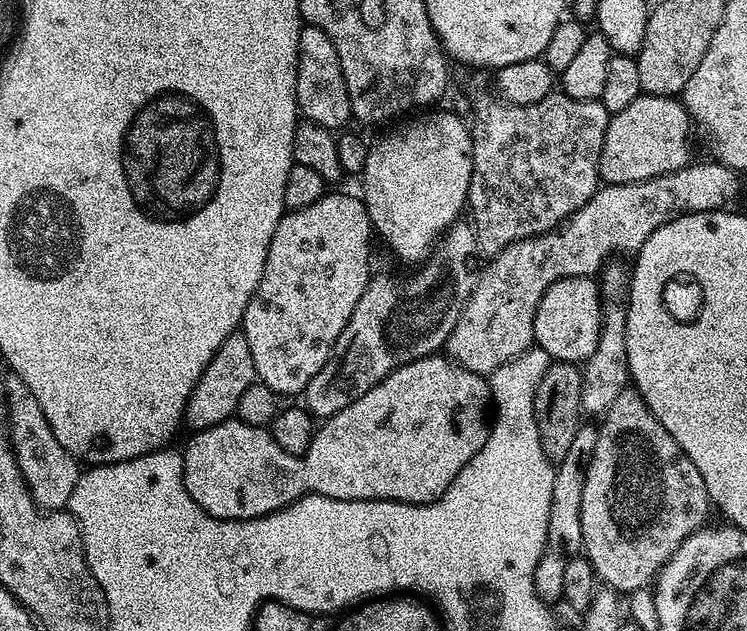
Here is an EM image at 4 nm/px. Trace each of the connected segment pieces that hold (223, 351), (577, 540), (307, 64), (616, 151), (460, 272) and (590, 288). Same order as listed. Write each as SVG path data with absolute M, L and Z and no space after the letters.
M237 330L226 338L226 342L222 342L222 346L218 346L206 370L202 370L202 378L198 378L188 399L183 423L187 427L189 424L192 432L201 432L210 426L218 426L224 420L233 419L242 393L251 384L257 383L257 380L254 358L250 354L250 342L246 342L243 331Z
M581 423L580 428L574 434L574 442L566 453L566 458L562 458L555 465L556 477L554 478L554 494L550 498L550 522L546 526L546 546L536 567L536 593L546 602L559 601L563 597L562 570L566 570L568 557L573 555L574 550L579 549L584 542L582 538L582 486L588 457L594 454L597 431L595 423Z
M311 26L300 29L300 49L298 50L298 70L296 71L296 107L299 115L306 120L313 120L318 126L340 130L347 120L353 119L350 106L350 94L346 90L346 78L334 50L334 42L326 38L322 30Z
M641 94L626 110L611 113L600 155L600 179L604 184L633 184L670 174L693 163L694 121L676 96Z
M457 222L436 241L431 256L417 267L420 269L413 276L408 276L405 280L395 280L392 276L373 275L362 298L358 298L358 306L354 306L354 314L350 314L350 322L346 322L346 330L338 334L338 342L334 342L334 350L326 366L322 366L322 370L318 370L318 374L314 374L314 378L310 378L310 382L304 387L303 407L316 418L333 416L338 414L338 410L346 410L350 402L362 398L366 390L382 382L382 378L386 378L395 368L401 368L404 364L420 360L424 356L437 355L447 345L450 334L474 290L478 269L482 264L481 256L480 248L476 244L476 232L471 223Z
M593 277L562 278L551 284L546 290L546 294L542 294L542 302L538 302L538 310L534 314L535 347L546 350L546 354L553 361L579 365L588 360L590 354L594 354L594 348L598 346L598 334L603 313L600 285Z

